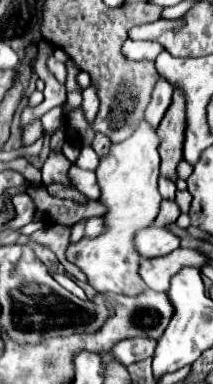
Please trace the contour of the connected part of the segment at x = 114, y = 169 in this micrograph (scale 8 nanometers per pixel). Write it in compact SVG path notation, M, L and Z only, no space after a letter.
M143 117L135 133L113 145L109 155L101 157L101 163L95 171L101 197L99 201L107 207L107 215L103 217L107 223L107 235L99 239L81 239L75 245L69 245L67 259L75 263L95 287L97 293L123 293L123 295L139 295L147 287L137 275L139 267L139 253L131 243L131 235L139 227L147 227L155 221L159 213L161 195L157 191L159 179L159 135L155 127Z

